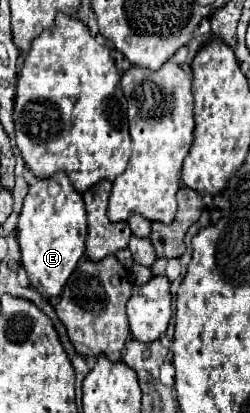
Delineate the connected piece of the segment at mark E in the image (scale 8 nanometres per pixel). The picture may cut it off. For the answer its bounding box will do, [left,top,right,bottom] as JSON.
[17,172,85,298]

